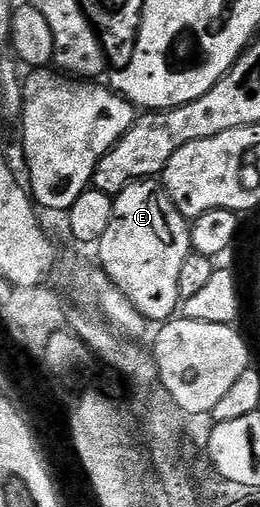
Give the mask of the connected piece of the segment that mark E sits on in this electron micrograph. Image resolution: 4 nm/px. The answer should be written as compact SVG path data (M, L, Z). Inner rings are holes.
M156 178L134 180L115 196L112 205L114 218L110 218L110 226L106 229L106 234L102 234L98 245L99 267L108 275L112 284L117 284L128 295L128 301L143 314L145 321L167 322L173 319L182 304L178 294L182 262L186 262L192 252L192 229L189 221L174 206L163 183Z

